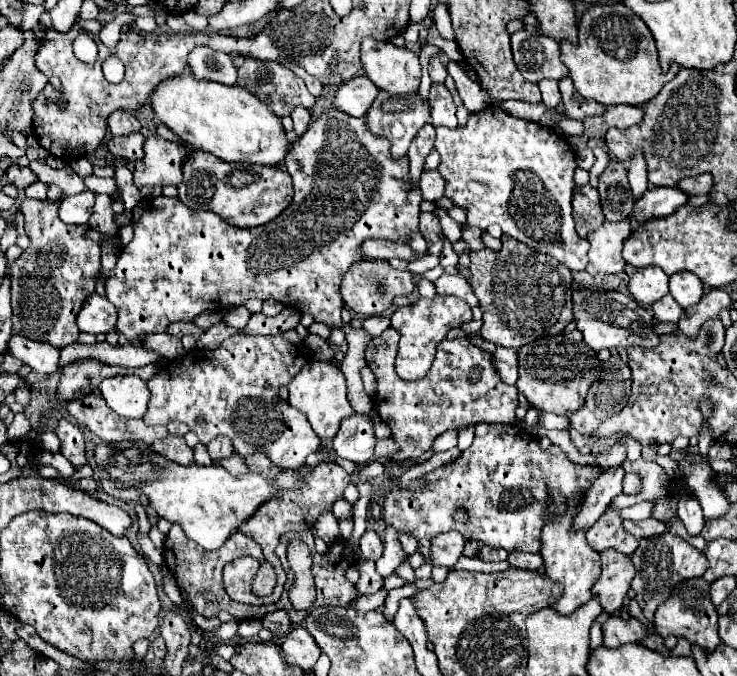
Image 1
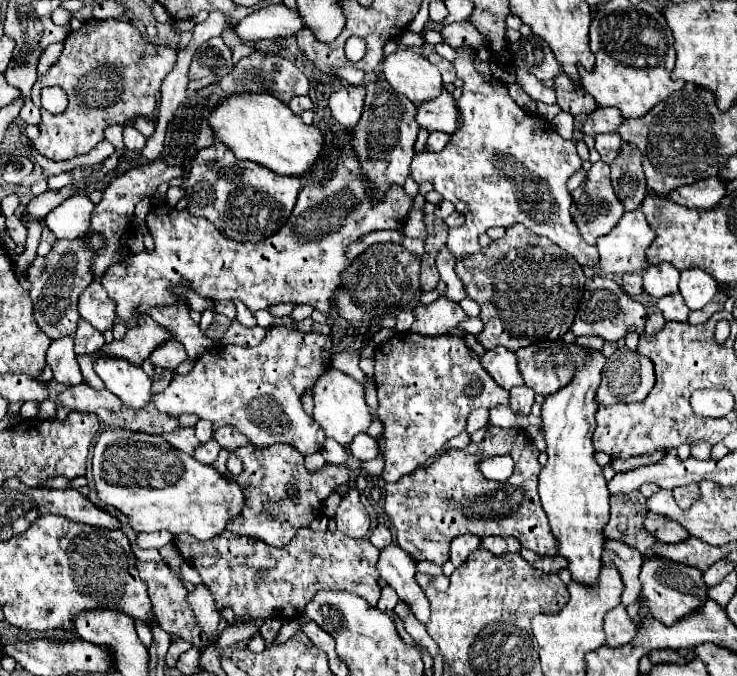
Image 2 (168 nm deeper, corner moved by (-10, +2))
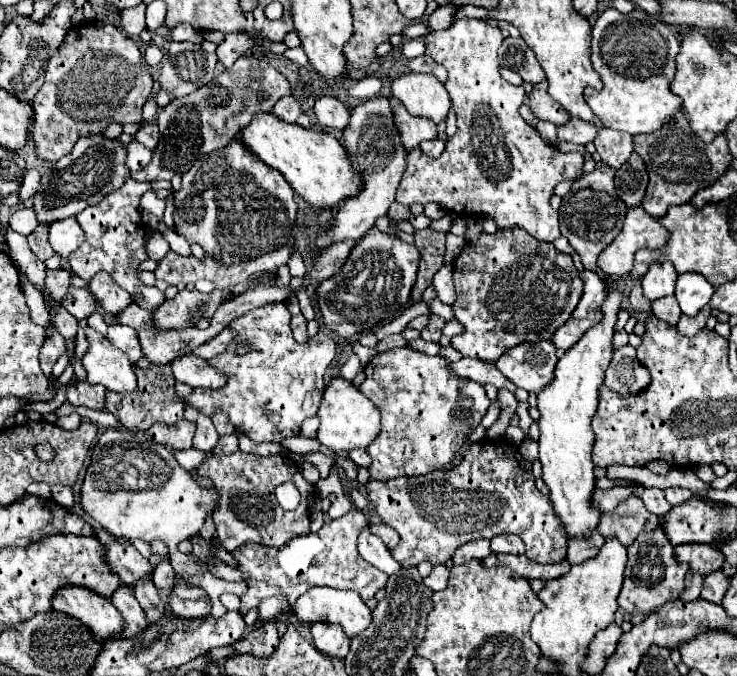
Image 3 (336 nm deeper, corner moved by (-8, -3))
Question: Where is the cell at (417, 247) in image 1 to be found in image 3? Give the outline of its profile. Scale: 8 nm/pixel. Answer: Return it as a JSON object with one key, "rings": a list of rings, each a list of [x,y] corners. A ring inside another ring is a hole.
{"rings":[[[432,139],[432,141],[422,141],[420,149],[428,155],[428,157],[440,157],[444,151],[444,141],[442,139]]]}

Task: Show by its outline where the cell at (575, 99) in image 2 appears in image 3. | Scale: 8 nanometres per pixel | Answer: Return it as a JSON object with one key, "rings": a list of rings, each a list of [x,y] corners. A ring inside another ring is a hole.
{"rings":[[[546,81],[536,83],[534,89],[532,89],[532,93],[528,95],[528,107],[530,107],[530,111],[538,119],[550,121],[556,127],[560,127],[560,125],[564,125],[570,119],[570,115],[568,113],[562,113],[562,107],[554,99],[550,99],[550,95],[546,93],[546,89],[548,89]]]}

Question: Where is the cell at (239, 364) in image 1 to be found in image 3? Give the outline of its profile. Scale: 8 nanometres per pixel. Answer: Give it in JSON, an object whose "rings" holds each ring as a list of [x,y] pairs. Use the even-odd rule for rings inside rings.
{"rings":[[[264,305],[252,309],[250,313],[234,319],[230,329],[236,333],[234,341],[226,347],[224,353],[210,359],[218,371],[226,371],[228,383],[222,389],[194,389],[188,405],[196,405],[198,411],[212,417],[218,411],[218,405],[230,421],[244,429],[254,441],[276,441],[284,437],[296,437],[300,423],[316,415],[320,399],[324,393],[324,373],[330,361],[336,355],[334,341],[322,331],[314,339],[300,345],[292,339],[290,331],[290,313],[286,305]],[[240,343],[252,345],[252,351],[244,357],[238,357],[234,351]]]}

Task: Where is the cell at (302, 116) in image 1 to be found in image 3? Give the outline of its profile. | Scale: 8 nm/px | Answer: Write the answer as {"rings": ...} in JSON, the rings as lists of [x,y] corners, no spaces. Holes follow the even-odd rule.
{"rings":[[[282,97],[280,101],[276,101],[274,103],[274,107],[272,107],[272,115],[274,117],[278,117],[280,121],[286,121],[286,123],[296,123],[296,119],[298,119],[298,115],[300,115],[302,111],[300,111],[300,105],[298,105],[298,101],[294,99],[294,97]]]}

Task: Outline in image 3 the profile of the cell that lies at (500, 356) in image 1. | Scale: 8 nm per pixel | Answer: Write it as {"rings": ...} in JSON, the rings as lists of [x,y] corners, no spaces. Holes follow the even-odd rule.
{"rings":[[[460,359],[456,363],[452,363],[452,373],[456,373],[458,377],[464,377],[464,379],[474,379],[478,381],[480,385],[484,383],[492,383],[494,387],[504,387],[508,391],[516,391],[516,387],[496,369],[494,363],[486,365],[486,361],[470,361],[470,359]]]}

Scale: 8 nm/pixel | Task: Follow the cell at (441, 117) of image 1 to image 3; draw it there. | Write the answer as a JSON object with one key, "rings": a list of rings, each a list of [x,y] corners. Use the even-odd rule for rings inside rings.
{"rings":[[[400,101],[392,103],[392,115],[394,115],[394,125],[398,129],[398,135],[406,151],[412,151],[422,141],[436,137],[436,125],[430,125],[430,121],[422,121],[418,117],[410,117],[410,113]]]}

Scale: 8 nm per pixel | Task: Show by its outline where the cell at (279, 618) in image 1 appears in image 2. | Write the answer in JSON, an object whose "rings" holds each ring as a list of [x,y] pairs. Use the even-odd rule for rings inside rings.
{"rings":[[[280,618],[264,620],[264,624],[260,626],[260,634],[264,636],[266,644],[270,644],[270,642],[276,638],[276,634],[278,634],[278,630],[280,630],[280,628],[282,628],[282,620],[280,620]]]}

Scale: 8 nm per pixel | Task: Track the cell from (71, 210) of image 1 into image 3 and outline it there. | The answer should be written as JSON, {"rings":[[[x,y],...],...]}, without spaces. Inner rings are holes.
{"rings":[[[74,217],[62,219],[48,227],[48,241],[50,241],[54,253],[58,253],[60,257],[68,257],[82,245],[84,233]]]}

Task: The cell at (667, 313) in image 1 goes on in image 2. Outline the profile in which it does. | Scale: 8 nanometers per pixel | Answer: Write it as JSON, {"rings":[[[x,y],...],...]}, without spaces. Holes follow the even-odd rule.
{"rings":[[[680,292],[660,298],[660,300],[658,300],[658,308],[660,308],[660,312],[664,314],[664,318],[666,318],[668,322],[670,322],[670,320],[674,320],[674,322],[686,322],[686,320],[688,320],[688,312],[690,312],[690,310],[688,310],[684,298],[680,296]]]}

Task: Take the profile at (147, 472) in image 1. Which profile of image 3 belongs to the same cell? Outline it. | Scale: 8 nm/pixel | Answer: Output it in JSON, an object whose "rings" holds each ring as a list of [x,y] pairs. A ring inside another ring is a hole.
{"rings":[[[108,429],[100,435],[80,489],[80,507],[108,533],[142,541],[160,539],[170,549],[198,535],[204,517],[212,513],[214,501],[218,501],[214,487],[202,489],[176,463],[172,451],[146,433],[128,429]]]}

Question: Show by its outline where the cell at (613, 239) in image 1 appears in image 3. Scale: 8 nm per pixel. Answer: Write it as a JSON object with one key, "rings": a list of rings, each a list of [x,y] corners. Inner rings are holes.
{"rings":[[[632,207],[628,209],[622,231],[600,253],[598,267],[610,277],[628,275],[638,249],[660,249],[666,245],[668,237],[670,233],[658,219],[650,217],[642,207]]]}

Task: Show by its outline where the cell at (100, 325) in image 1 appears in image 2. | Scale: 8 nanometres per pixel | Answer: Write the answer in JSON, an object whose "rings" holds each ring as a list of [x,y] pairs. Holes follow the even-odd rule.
{"rings":[[[92,282],[80,296],[78,312],[84,320],[88,320],[96,330],[106,332],[112,330],[116,318],[116,302],[108,296],[102,284]]]}

